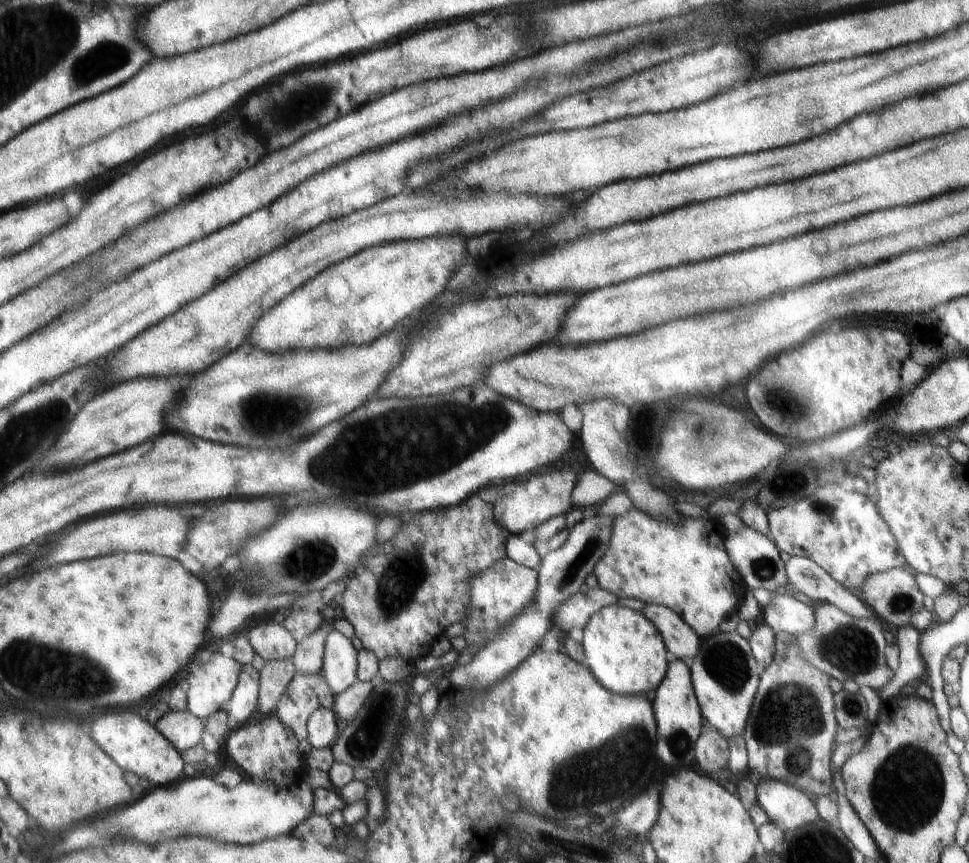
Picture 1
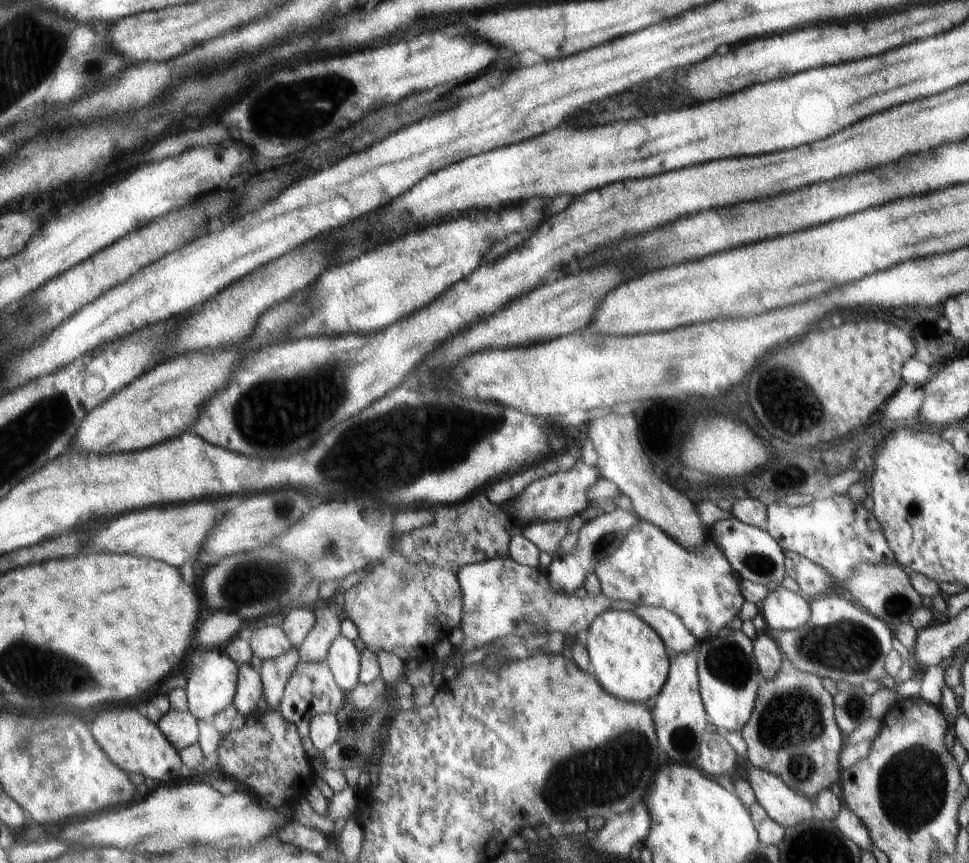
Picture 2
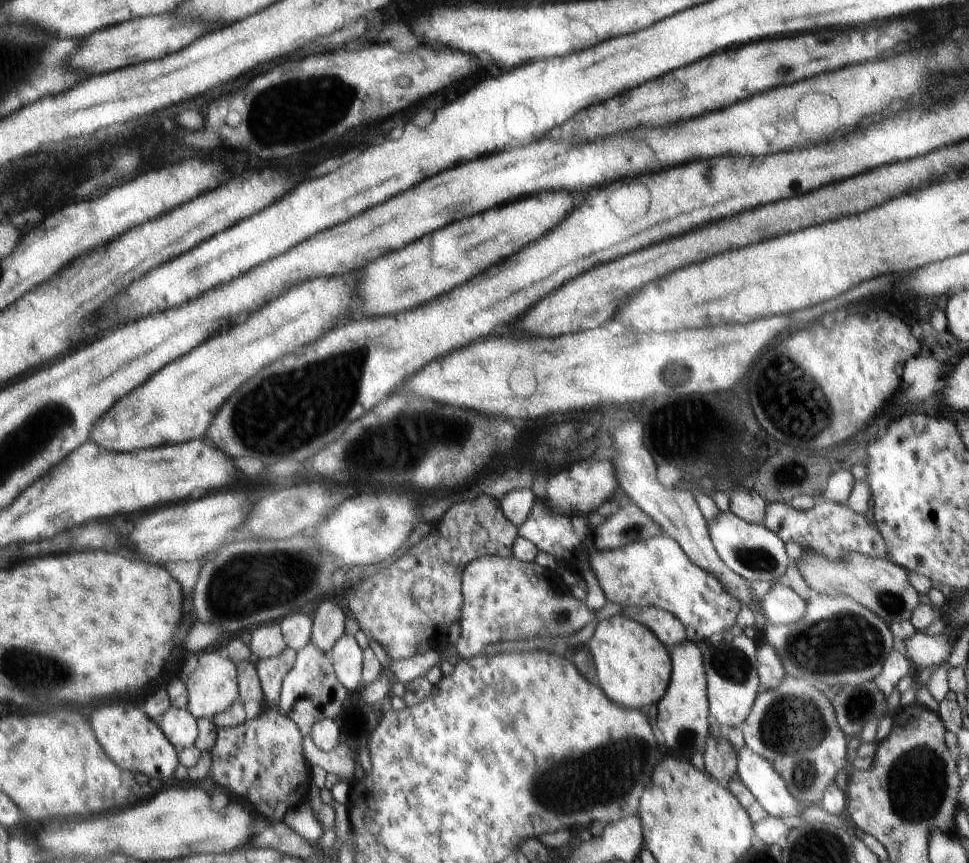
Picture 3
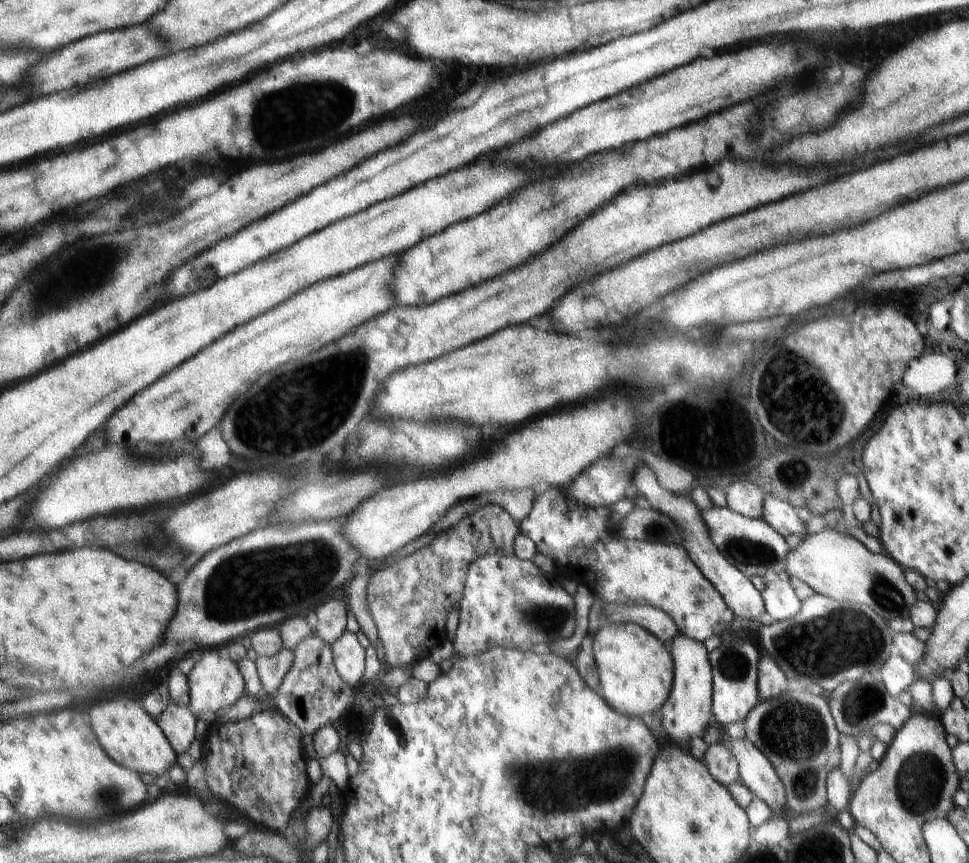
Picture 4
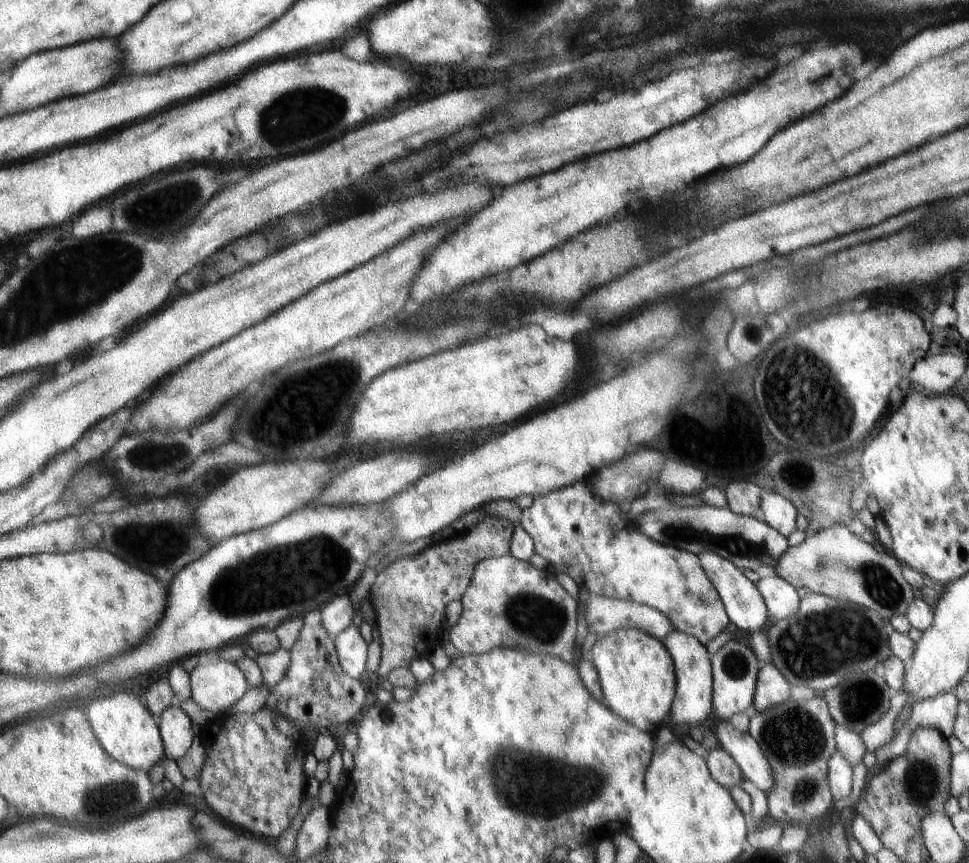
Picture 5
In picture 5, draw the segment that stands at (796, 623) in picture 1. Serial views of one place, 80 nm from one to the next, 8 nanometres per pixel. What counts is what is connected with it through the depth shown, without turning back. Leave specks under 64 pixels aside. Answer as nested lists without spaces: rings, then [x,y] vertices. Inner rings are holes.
[[[778,575],[761,578],[755,585],[763,596],[769,614],[778,621],[792,616],[798,610],[800,599],[796,589]]]

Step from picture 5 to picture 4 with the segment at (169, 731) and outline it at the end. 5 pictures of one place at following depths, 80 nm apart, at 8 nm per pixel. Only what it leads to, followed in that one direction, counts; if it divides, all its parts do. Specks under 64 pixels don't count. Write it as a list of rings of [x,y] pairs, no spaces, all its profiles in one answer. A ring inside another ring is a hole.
[[[170,703],[158,717],[160,728],[170,746],[180,754],[188,752],[195,739],[196,715],[187,706]]]

